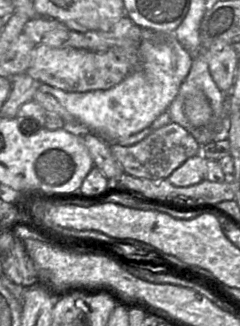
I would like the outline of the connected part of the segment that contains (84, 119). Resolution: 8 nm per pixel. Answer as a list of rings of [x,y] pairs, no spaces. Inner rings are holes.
[[[156,33],[156,39],[143,39],[139,46],[140,65],[120,83],[107,90],[66,92],[45,83],[40,83],[44,93],[52,95],[82,126],[103,140],[116,142],[147,127],[164,111],[177,96],[181,84],[192,67],[192,54],[184,49],[174,33]]]

